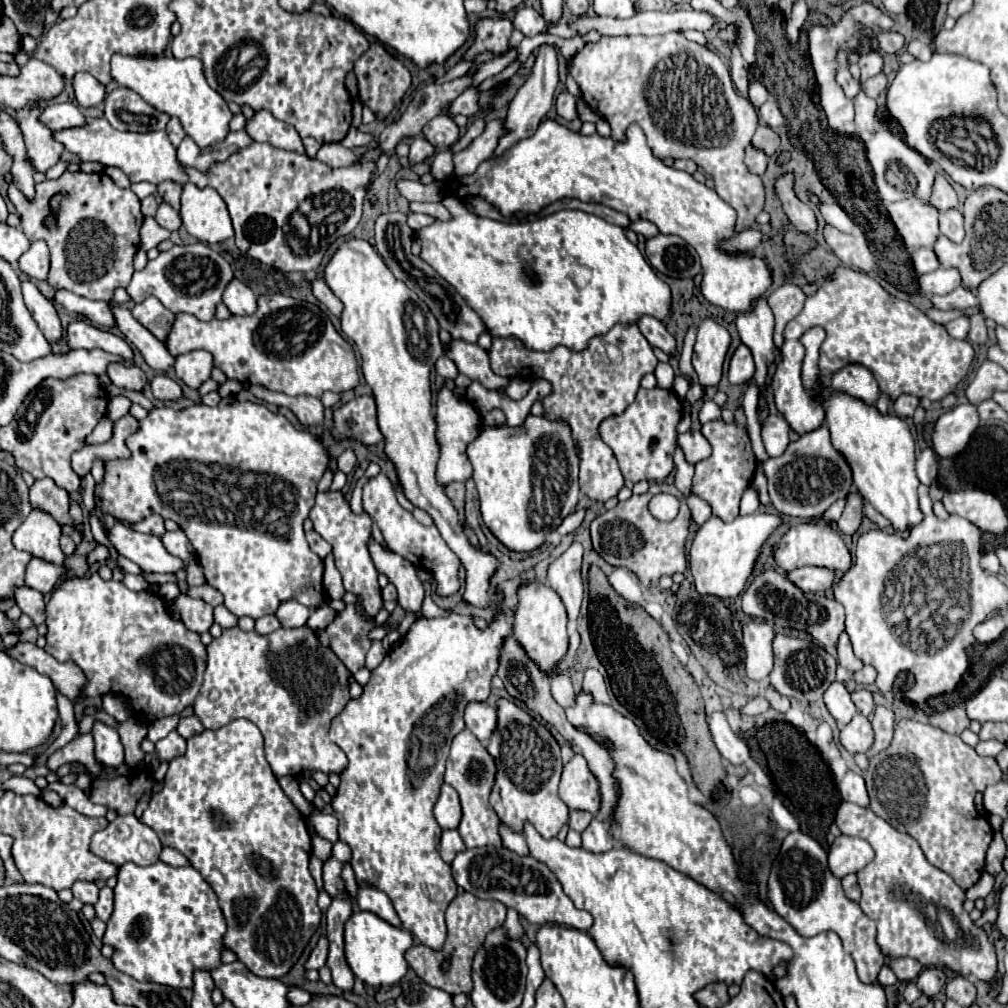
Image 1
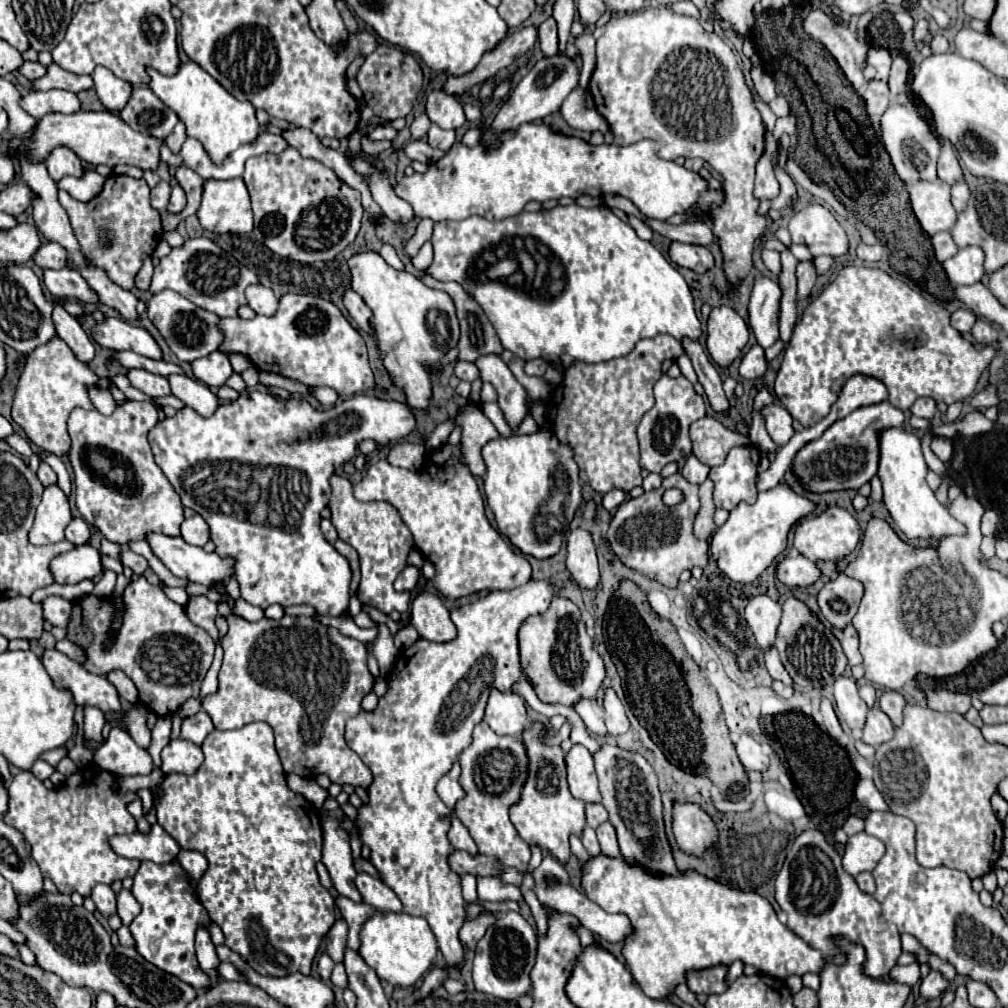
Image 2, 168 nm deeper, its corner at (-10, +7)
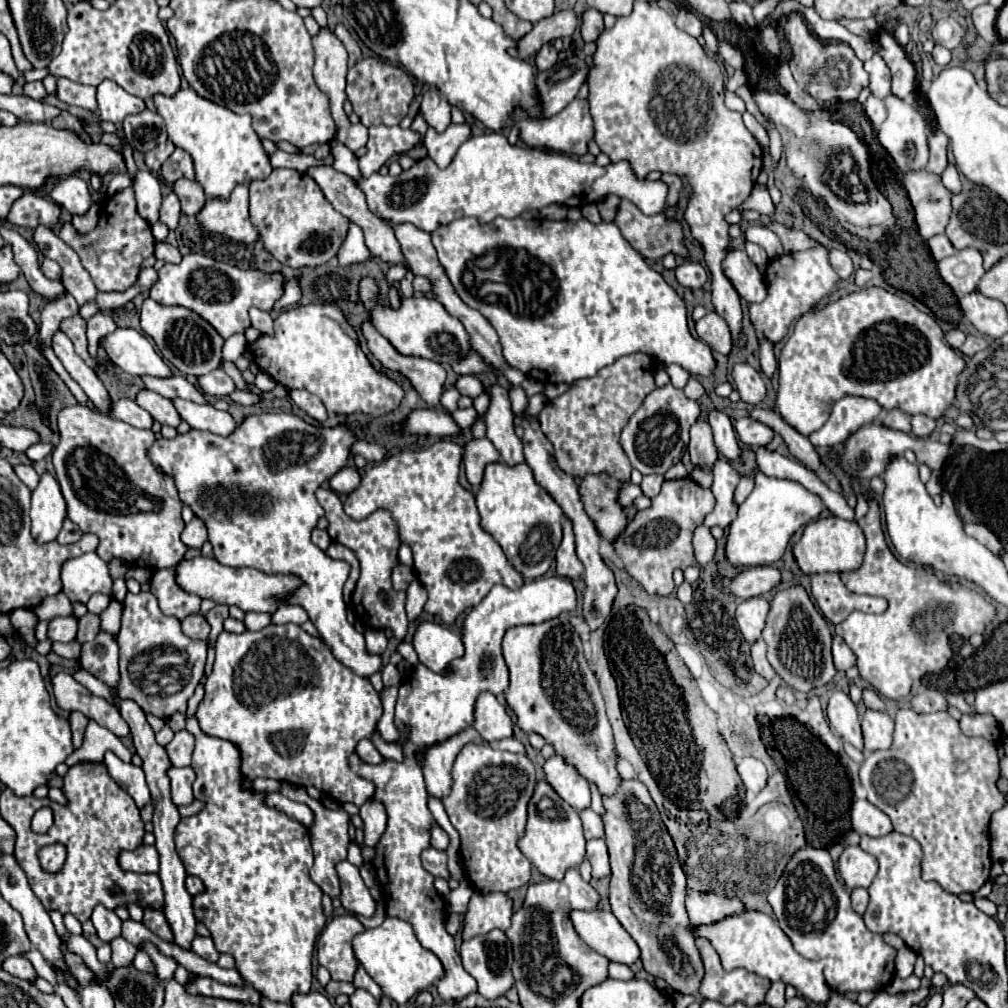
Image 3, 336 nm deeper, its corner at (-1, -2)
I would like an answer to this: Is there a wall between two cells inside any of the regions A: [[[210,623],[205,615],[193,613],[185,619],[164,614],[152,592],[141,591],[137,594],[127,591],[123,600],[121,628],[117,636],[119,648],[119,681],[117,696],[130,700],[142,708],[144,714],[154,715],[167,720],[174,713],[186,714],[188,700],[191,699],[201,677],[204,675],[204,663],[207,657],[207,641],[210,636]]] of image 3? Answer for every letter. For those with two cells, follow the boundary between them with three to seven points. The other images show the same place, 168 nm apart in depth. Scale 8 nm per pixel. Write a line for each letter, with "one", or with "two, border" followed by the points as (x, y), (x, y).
A: two, border (181, 620), (180, 629), (187, 636), (206, 641)

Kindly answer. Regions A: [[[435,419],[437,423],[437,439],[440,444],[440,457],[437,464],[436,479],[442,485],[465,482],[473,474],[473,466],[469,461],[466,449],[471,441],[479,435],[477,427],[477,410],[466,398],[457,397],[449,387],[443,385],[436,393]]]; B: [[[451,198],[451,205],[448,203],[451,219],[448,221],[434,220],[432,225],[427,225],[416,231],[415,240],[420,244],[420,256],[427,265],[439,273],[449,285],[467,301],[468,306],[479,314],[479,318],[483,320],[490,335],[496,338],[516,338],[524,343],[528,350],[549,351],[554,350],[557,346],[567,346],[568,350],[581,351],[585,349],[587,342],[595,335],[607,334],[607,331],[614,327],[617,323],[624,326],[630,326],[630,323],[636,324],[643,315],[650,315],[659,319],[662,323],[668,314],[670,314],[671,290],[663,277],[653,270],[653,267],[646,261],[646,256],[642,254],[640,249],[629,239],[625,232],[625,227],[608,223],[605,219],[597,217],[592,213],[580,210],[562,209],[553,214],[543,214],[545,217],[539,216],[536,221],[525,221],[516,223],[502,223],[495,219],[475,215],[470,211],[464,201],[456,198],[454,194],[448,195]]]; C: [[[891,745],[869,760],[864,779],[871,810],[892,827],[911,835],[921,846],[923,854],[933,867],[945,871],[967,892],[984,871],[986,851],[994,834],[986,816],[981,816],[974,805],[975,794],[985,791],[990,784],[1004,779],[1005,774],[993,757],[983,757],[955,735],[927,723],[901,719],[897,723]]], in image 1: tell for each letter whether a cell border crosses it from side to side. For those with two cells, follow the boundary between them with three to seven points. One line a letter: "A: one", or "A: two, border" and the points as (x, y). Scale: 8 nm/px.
A: one
B: one
C: one

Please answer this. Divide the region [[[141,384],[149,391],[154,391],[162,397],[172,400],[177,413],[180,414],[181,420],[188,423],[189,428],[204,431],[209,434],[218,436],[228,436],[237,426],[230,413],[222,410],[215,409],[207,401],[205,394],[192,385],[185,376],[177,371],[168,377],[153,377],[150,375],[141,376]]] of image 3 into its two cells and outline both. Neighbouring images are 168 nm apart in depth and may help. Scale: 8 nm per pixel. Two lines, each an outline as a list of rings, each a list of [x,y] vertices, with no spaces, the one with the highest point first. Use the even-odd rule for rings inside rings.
[[[174,371],[171,376],[163,378],[150,375],[141,376],[141,384],[144,384],[145,389],[154,391],[170,400],[175,397],[181,397],[198,404],[208,402],[205,394],[194,387],[183,374],[177,371]]]
[[[181,397],[172,398],[172,403],[176,408],[177,413],[180,414],[181,420],[188,423],[189,428],[204,431],[209,434],[218,436],[228,436],[237,426],[233,417],[230,413],[222,410],[215,409],[214,406],[210,405],[209,402],[198,404]]]

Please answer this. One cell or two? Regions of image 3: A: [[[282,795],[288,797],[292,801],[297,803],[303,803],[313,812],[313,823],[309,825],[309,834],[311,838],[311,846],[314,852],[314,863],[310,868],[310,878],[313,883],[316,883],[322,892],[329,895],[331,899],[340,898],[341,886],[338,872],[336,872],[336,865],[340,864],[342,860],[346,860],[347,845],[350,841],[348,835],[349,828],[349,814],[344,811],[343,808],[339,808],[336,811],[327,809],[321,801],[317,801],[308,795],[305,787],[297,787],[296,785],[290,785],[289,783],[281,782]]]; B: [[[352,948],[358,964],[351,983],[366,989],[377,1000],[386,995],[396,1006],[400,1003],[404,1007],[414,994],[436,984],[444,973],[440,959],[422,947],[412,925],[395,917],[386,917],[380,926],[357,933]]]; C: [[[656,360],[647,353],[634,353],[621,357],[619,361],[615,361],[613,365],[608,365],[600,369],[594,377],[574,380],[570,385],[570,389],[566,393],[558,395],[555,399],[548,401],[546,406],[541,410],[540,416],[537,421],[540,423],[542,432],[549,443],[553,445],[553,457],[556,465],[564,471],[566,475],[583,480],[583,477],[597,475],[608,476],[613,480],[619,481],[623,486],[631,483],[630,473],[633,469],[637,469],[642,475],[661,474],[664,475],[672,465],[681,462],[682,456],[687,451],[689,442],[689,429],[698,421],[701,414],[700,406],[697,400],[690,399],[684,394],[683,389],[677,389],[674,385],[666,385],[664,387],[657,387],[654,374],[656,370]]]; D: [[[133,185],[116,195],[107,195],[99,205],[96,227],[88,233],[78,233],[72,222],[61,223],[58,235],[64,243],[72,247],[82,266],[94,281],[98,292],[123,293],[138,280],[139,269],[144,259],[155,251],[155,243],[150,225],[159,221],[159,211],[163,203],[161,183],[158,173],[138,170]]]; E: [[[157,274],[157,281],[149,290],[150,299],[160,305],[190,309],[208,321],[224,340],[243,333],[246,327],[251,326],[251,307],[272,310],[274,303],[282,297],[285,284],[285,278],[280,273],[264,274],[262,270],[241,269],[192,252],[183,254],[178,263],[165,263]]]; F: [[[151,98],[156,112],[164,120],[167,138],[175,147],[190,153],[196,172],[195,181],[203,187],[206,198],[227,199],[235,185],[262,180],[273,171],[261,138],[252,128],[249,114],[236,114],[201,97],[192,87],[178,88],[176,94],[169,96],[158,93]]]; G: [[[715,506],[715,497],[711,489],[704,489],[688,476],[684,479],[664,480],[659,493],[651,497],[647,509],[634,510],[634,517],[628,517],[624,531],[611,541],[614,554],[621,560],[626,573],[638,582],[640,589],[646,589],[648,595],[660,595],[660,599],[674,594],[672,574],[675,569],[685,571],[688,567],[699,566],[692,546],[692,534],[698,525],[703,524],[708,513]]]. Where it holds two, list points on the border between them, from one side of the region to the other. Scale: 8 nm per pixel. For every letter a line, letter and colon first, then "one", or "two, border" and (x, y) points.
A: one
B: two, border (358, 963), (362, 965), (383, 994)
C: two, border (657, 388), (643, 400), (629, 417), (620, 433), (619, 442), (633, 468)
D: two, border (133, 185), (136, 209), (151, 223)
E: one
F: one
G: one

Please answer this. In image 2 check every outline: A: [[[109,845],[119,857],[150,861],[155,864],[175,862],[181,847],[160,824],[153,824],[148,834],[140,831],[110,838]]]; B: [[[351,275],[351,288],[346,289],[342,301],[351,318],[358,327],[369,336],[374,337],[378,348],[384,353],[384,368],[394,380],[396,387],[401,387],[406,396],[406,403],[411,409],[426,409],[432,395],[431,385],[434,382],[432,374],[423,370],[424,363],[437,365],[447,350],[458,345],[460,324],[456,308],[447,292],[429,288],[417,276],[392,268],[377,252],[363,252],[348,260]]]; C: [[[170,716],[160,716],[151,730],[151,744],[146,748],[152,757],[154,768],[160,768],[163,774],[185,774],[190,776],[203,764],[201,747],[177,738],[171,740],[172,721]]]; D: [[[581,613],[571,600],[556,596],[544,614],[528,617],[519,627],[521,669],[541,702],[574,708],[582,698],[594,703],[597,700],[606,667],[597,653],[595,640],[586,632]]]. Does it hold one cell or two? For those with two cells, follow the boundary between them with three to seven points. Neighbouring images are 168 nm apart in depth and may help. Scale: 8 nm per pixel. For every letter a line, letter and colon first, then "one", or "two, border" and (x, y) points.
A: one
B: two, border (351, 287), (371, 310), (370, 324), (373, 328), (374, 336)
C: two, border (170, 739), (159, 754), (161, 759), (160, 767)
D: one

